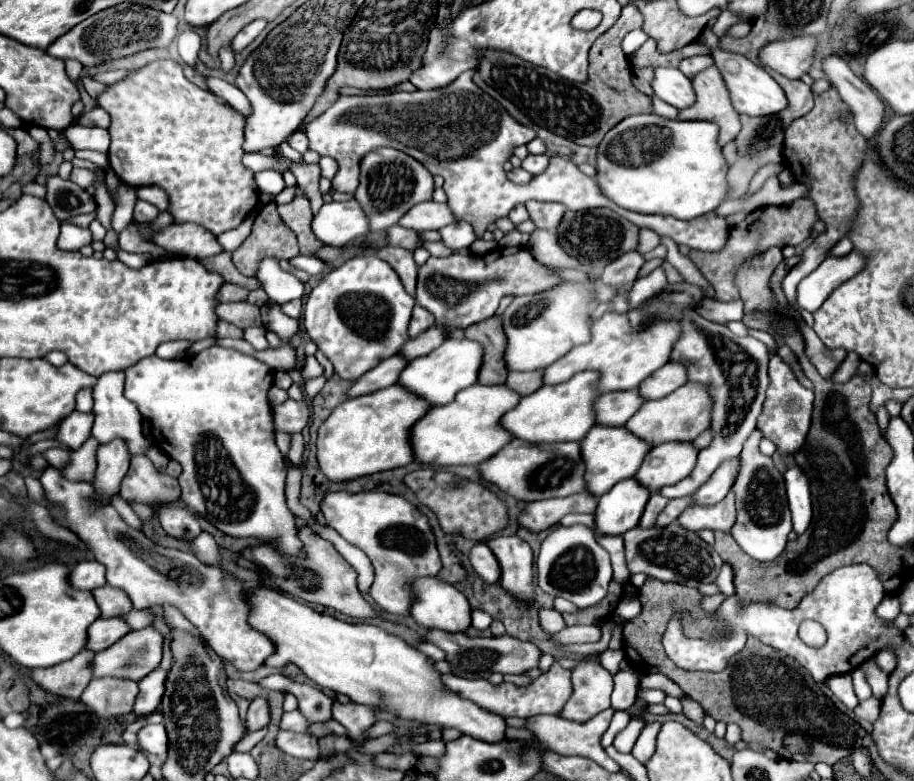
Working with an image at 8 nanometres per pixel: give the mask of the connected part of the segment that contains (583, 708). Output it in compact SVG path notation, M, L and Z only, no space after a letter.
M587 655L571 675L573 693L565 707L557 713L563 719L585 723L597 713L611 707L609 695L613 691L613 677L603 669L599 655Z

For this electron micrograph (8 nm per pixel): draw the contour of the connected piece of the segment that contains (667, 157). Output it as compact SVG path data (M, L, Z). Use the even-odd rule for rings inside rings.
M655 113L631 115L617 123L599 145L597 183L619 207L695 219L715 211L729 197L729 165L717 141L719 127L709 121L665 119Z

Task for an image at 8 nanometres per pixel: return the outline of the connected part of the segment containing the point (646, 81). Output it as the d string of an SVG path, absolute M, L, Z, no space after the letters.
M637 69L637 71L635 71L633 83L635 83L635 87L641 89L645 95L653 95L651 81L653 81L653 69Z

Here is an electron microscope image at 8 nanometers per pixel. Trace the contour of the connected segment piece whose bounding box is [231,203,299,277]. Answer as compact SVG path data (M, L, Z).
M275 203L261 207L255 217L251 235L231 253L235 267L247 277L255 275L259 261L265 257L293 259L297 255L299 247L295 233L283 225Z

